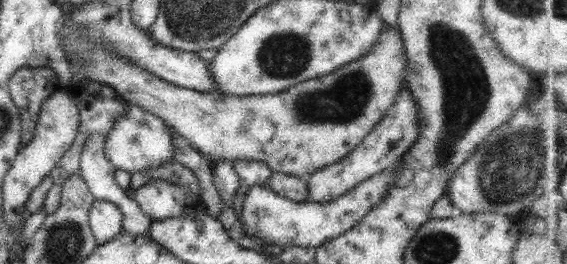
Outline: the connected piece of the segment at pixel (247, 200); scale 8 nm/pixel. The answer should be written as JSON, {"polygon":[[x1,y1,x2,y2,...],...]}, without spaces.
{"polygon":[[397,163,395,167,382,170,379,174,360,182,349,192,327,203,316,203,311,200,294,201,279,196,278,193,263,185,253,185,245,194,239,219,245,234,253,240,278,243,282,248,288,246,317,248,320,244,331,241,349,230,369,211,372,211,382,198,388,195,388,190,399,171,400,163]]}

